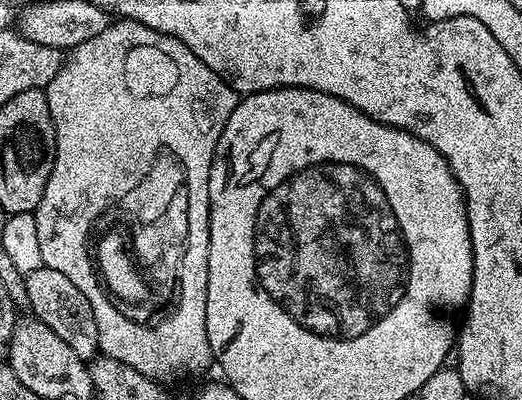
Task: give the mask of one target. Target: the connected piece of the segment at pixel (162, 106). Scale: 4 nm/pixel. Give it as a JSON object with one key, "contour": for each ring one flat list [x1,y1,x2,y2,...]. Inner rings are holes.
{"contour":[[125,18,110,22,104,31,97,33,97,37,89,37,89,41,72,47,66,56,63,67,57,73,57,77,53,77,53,81,45,90,49,101,49,113,53,117,53,125,55,126,55,160,53,161,53,169,49,173,49,181,45,185,45,193,41,197,37,209,33,212,37,221,37,242,41,244,43,266,57,269,57,273,69,277,69,281,73,281,73,285,77,285,77,289,81,289,81,293,85,293,85,301,89,301,89,305,93,309,93,317,97,321,99,350,102,354,113,357,156,381,162,380,162,375,175,375,178,371,203,371,207,366,212,366,211,346,205,329,205,301,207,300,207,278,209,277,209,173,211,172,211,163,215,159,217,141,235,108,237,92,231,88,231,84,226,79,213,73,213,69,209,69,209,65,202,63,188,47,181,45,181,41,177,41,165,33,157,33,137,21]]}

